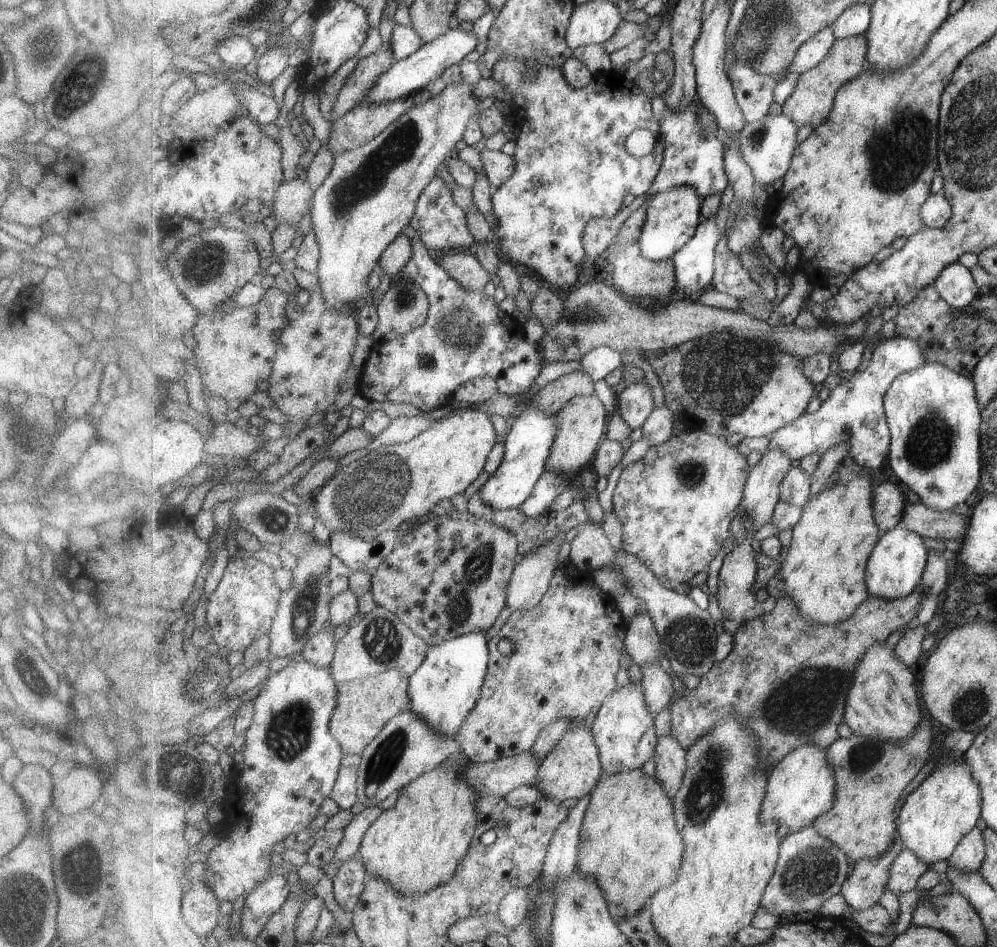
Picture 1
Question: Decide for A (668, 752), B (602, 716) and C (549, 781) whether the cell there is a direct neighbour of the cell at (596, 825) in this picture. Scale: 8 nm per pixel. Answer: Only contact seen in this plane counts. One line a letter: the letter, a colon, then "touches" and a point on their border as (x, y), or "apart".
A: touches (663, 787)
B: touches (621, 772)
C: touches (596, 783)

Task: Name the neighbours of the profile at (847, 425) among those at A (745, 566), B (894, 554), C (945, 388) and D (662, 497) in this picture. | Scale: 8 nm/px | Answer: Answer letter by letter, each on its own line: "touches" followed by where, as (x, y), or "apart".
A: apart
B: apart
C: touches (887, 393)
D: touches (740, 451)

